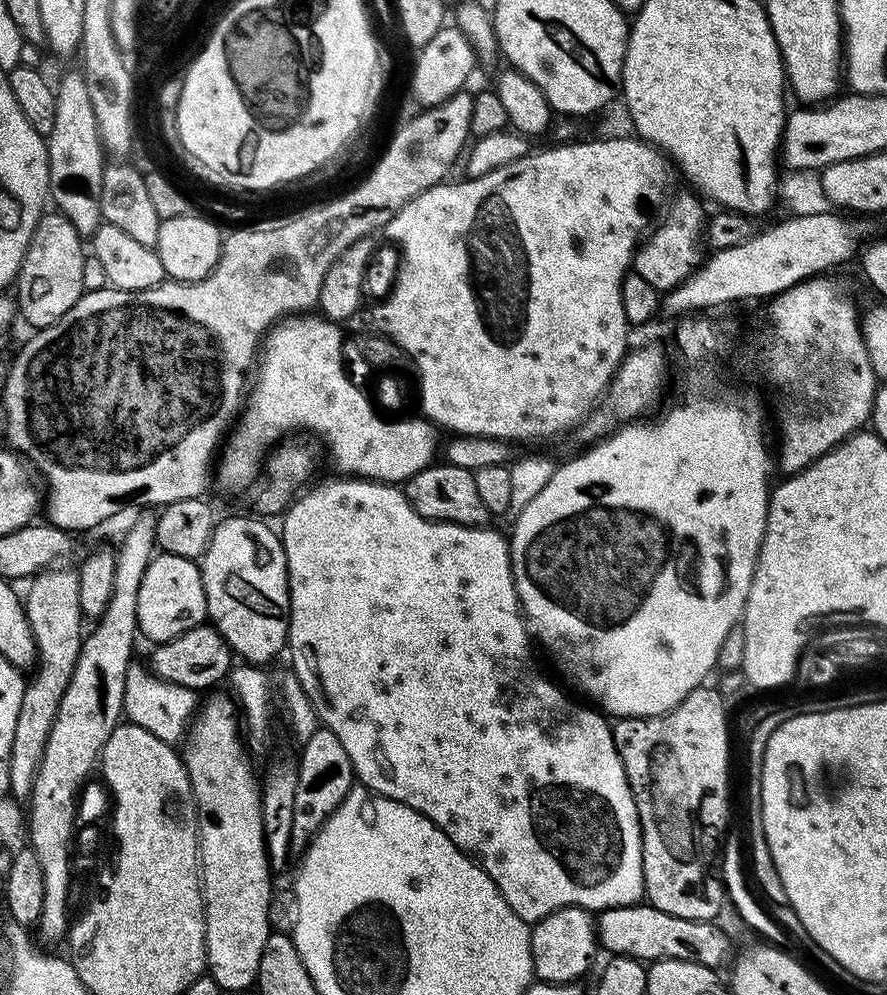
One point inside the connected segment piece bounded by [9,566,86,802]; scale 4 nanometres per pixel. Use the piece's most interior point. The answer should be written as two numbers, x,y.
56,618

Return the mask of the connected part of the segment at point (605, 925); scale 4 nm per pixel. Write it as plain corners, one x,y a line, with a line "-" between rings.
644,902
603,909
596,918
597,941
611,955
625,955
639,961
678,960
698,962
716,970
731,959
730,940
717,923
677,918

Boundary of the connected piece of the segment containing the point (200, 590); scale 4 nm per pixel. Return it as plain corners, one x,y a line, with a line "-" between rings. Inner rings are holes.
169,552
153,555
146,566
146,574
142,574
142,586
138,586
136,626
139,635
156,644
165,644
205,623
207,614
206,590
199,563

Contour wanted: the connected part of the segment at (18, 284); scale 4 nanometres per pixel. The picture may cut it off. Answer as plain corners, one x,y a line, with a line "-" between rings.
52,210
41,215
40,222
32,232
26,254
22,258
20,273
14,281
14,299
19,315
29,324
29,329
39,330
58,322
74,302
84,295
82,262
86,244
80,231
59,211

